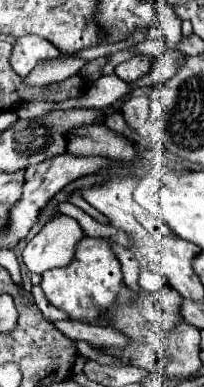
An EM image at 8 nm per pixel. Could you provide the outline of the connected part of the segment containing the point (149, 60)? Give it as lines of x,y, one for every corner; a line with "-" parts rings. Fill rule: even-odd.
135,55
129,61
123,61
115,67
115,75
127,83
137,81
139,77
147,75
153,69
153,57
149,55

